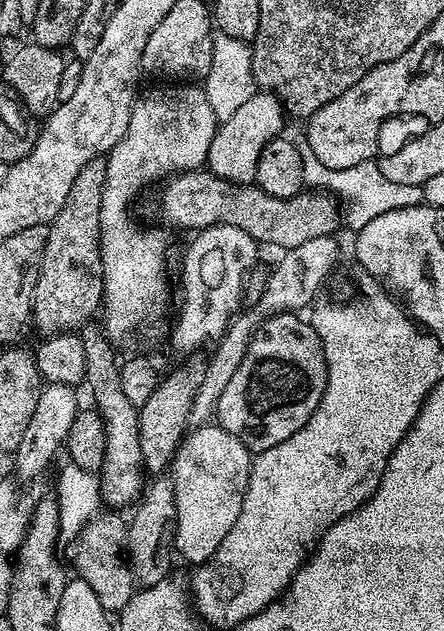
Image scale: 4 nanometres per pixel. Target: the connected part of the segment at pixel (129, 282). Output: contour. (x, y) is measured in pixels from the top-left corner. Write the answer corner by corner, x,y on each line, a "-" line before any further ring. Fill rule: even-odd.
182,82
177,86
150,88
147,92
145,89
134,101
132,118
128,118
128,130
124,130
124,138
120,138
117,146
105,157
104,198
100,198
100,243
104,270
100,312
103,317
106,315
104,331
114,342
124,339
125,336
160,335
162,323
166,320
166,311
169,308
171,311
172,308
170,280
166,277
166,236
158,228
141,228
134,221
130,207
149,184
157,185
180,172
193,172
205,165
208,148
212,146
212,138
220,121
216,114
212,114
212,105
206,97
205,87
193,88
192,85
190,82

